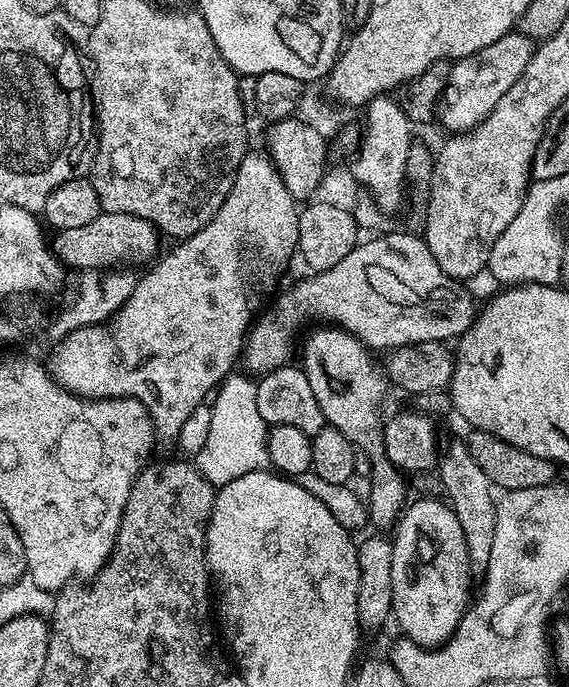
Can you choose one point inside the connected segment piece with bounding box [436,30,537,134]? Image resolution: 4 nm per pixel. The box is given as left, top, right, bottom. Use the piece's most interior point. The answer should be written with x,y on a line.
475,84

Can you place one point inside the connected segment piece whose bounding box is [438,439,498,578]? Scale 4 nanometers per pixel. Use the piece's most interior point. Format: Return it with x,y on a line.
471,492

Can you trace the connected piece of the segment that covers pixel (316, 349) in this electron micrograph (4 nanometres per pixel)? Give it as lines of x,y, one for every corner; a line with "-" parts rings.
316,326
304,340
302,367
306,378
310,378
310,390
322,406
325,421
331,427
342,430
351,444
365,452
370,462
388,457
384,445
385,421
380,420
380,407
384,395
390,389
385,369
376,365
373,353
358,338
354,338
339,326

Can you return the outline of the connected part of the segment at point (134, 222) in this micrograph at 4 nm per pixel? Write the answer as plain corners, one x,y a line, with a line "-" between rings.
101,211
100,216
87,226
78,226
74,230
59,230
55,235
56,237
51,237
50,240
52,253
68,270
115,268
127,265
124,264
127,260
132,264
147,265
161,251
161,233
157,232
150,222
146,222
146,218
134,218
134,214

